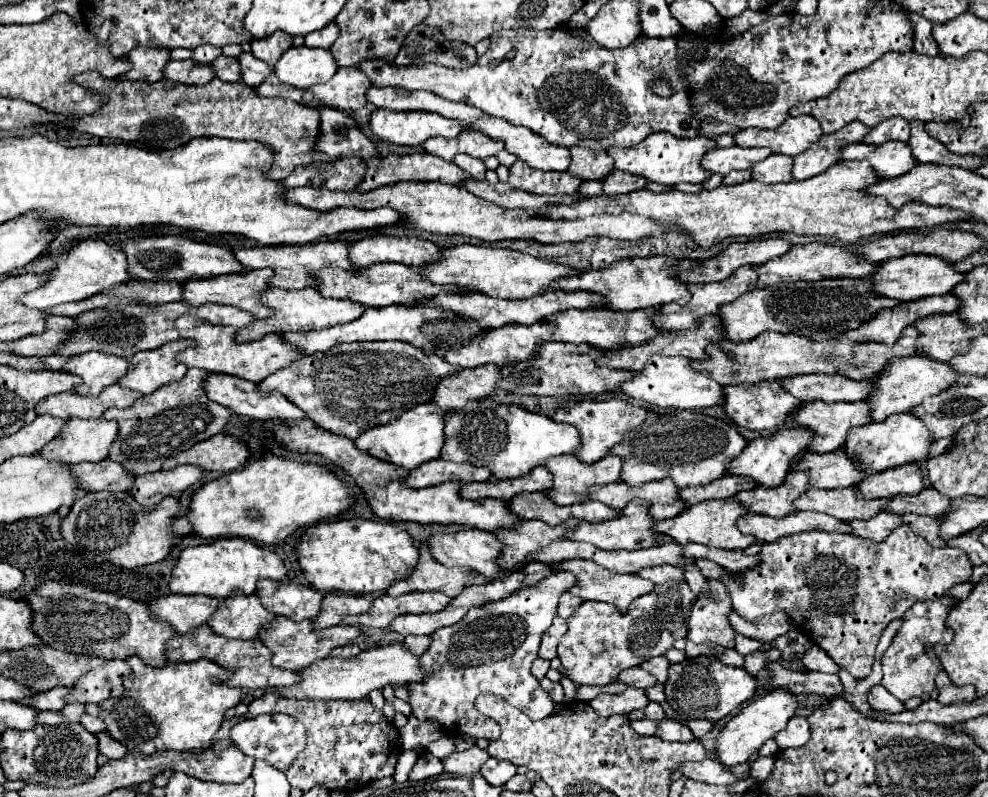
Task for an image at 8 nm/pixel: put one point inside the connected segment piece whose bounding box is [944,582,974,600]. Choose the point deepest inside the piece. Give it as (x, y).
(961, 591)

